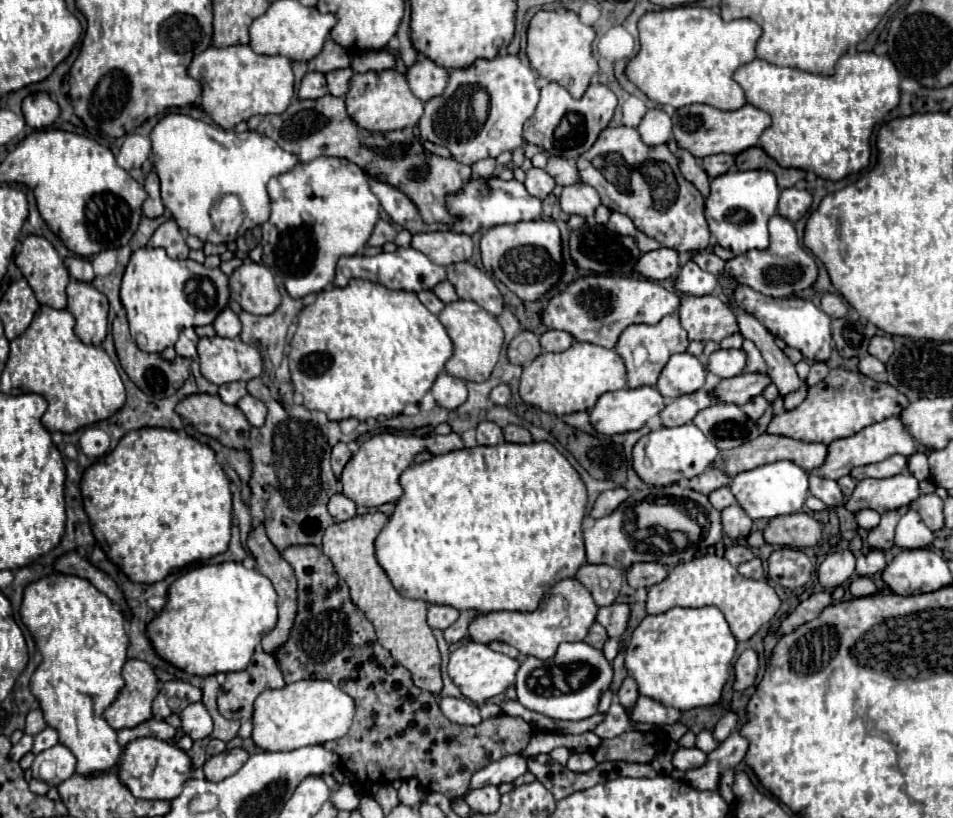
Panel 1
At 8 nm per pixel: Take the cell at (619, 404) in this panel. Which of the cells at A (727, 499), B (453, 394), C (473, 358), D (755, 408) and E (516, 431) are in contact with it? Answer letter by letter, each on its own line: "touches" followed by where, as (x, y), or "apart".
A: apart
B: apart
C: apart
D: apart
E: apart

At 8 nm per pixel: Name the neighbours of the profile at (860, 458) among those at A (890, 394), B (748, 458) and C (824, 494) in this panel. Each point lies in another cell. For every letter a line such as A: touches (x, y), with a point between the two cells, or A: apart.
A: touches (862, 428)
B: touches (823, 463)
C: touches (823, 476)

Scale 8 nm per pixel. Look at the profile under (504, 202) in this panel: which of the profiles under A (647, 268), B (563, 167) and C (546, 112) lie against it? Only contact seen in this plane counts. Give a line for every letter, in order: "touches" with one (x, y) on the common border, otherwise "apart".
A: apart
B: apart
C: apart

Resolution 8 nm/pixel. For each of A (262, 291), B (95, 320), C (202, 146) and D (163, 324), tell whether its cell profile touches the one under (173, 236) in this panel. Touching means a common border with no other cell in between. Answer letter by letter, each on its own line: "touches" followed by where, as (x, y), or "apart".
A: apart
B: apart
C: touches (177, 225)
D: touches (167, 253)

